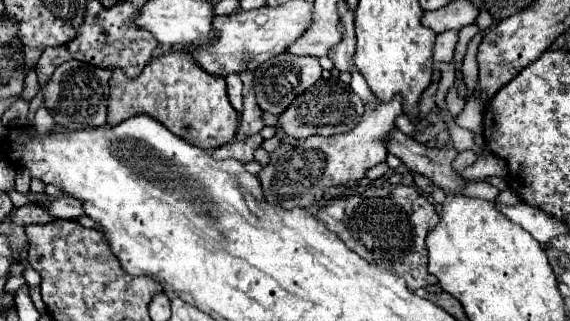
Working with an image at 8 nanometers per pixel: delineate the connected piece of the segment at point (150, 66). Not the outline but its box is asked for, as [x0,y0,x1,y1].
[108,48,238,150]

